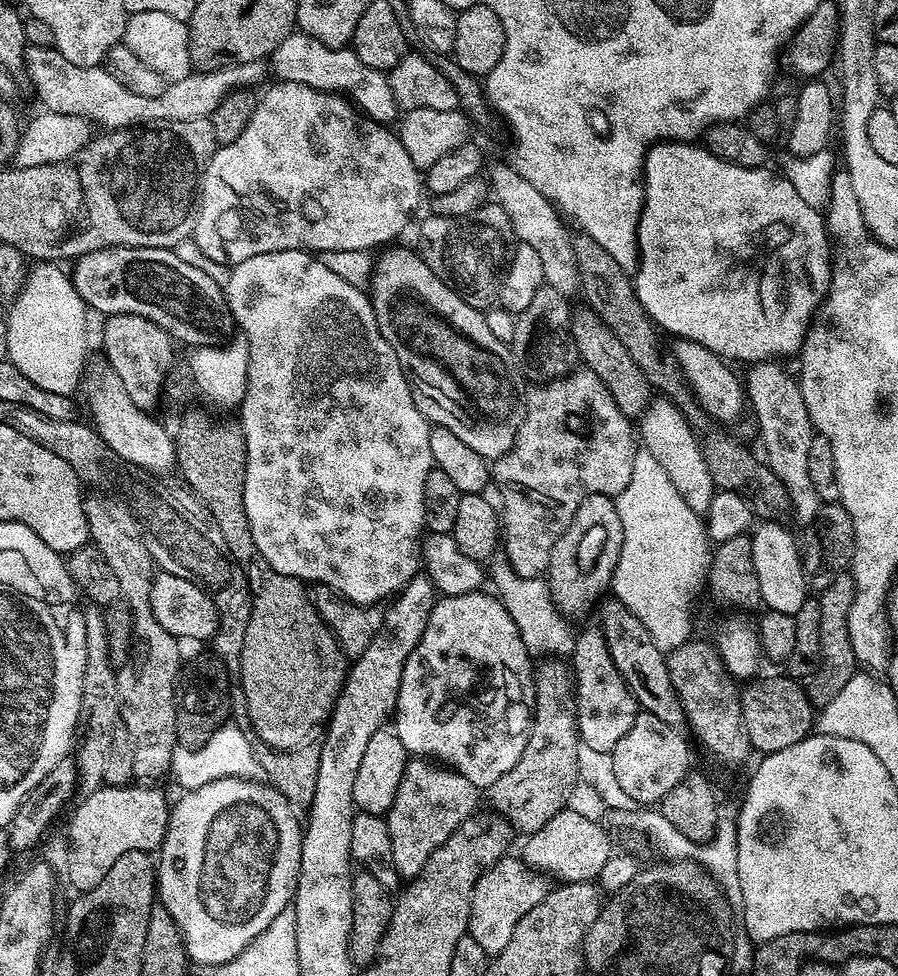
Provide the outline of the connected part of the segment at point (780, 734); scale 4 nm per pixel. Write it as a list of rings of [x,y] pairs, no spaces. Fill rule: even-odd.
[[[787,674],[760,679],[745,683],[740,692],[742,722],[753,749],[760,754],[786,750],[786,746],[794,746],[813,735],[814,709],[807,691]]]

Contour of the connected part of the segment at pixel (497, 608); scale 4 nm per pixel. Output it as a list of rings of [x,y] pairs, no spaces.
[[[481,590],[470,594],[457,596],[440,596],[432,608],[430,618],[426,622],[426,630],[422,630],[422,638],[418,646],[406,658],[406,666],[402,670],[402,686],[398,690],[398,702],[394,713],[394,731],[402,746],[413,757],[431,758],[441,765],[456,769],[462,773],[477,789],[487,789],[488,785],[498,782],[518,758],[522,758],[522,750],[526,750],[526,738],[532,725],[532,707],[536,705],[536,681],[534,679],[534,660],[523,644],[519,628],[507,613],[506,606],[495,595],[487,596],[487,591]]]

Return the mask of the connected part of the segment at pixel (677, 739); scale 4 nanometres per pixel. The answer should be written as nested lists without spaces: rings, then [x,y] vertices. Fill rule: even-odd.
[[[643,710],[637,711],[634,726],[618,738],[612,748],[614,773],[619,785],[640,806],[656,806],[670,789],[682,782],[688,772],[693,771],[692,752],[688,749],[689,737],[679,728],[668,726],[661,719]]]

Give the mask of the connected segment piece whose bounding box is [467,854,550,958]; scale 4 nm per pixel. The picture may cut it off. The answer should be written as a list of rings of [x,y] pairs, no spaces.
[[[505,854],[498,863],[482,873],[470,902],[467,935],[472,936],[490,958],[506,950],[510,937],[514,935],[514,926],[518,926],[520,919],[530,914],[530,910],[534,910],[534,906],[538,906],[538,902],[542,902],[550,891],[550,880],[545,873],[525,864],[519,855],[512,855]]]

